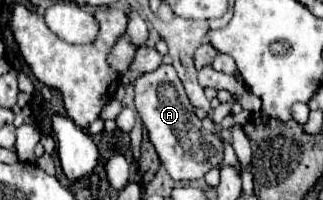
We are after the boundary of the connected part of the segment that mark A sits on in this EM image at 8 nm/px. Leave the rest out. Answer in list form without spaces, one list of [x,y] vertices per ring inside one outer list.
[[[161,64],[153,72],[143,72],[137,80],[133,80],[133,88],[135,106],[145,128],[149,130],[149,140],[175,182],[201,180],[213,166],[221,164],[223,144],[215,134],[207,132],[195,116],[195,108],[191,106],[173,64]]]

